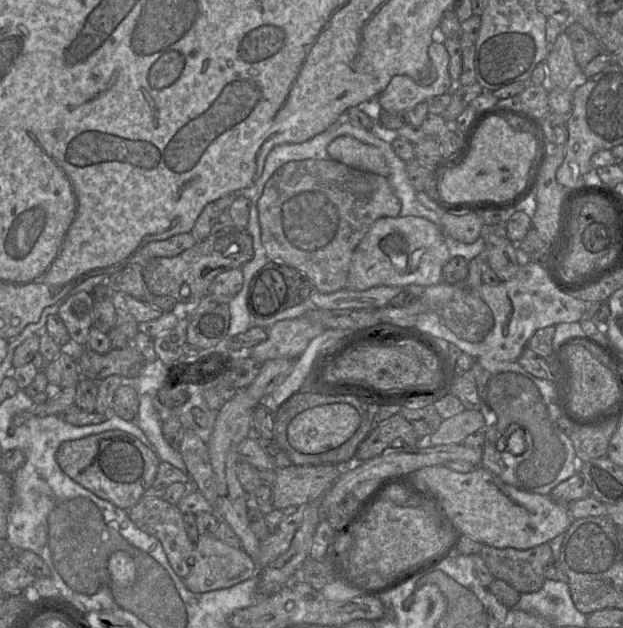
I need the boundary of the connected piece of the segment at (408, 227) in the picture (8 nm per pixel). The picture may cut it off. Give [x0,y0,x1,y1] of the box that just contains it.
[346,216,450,291]

